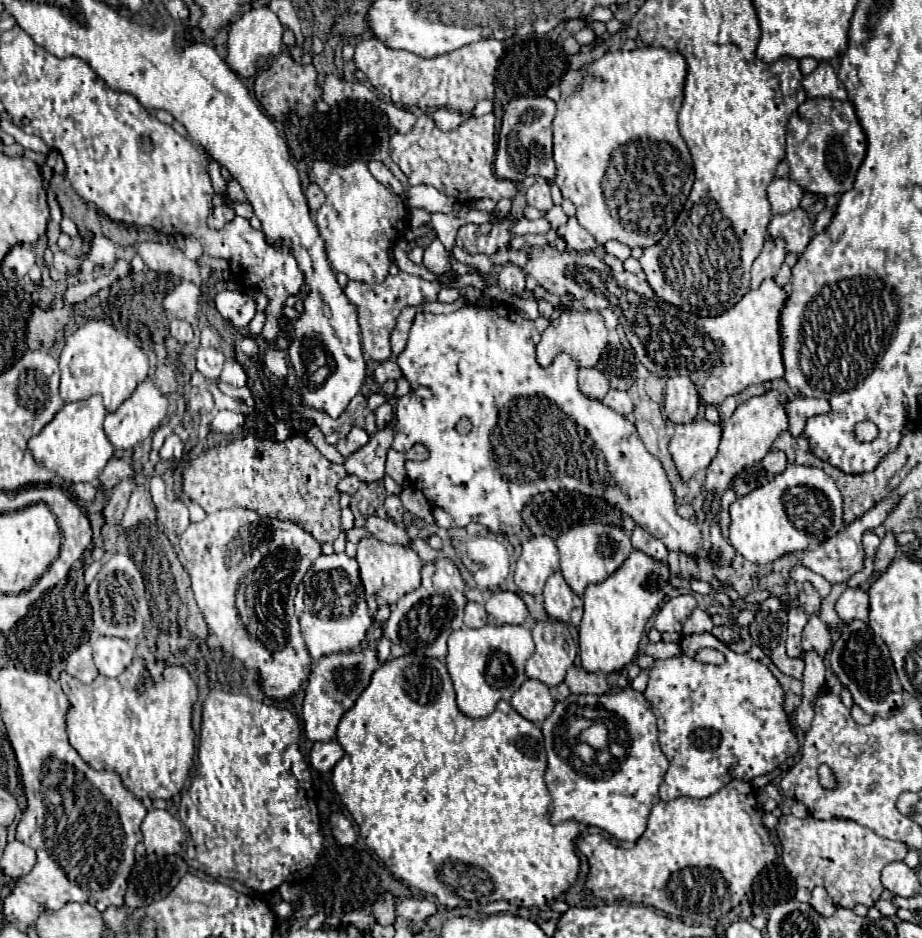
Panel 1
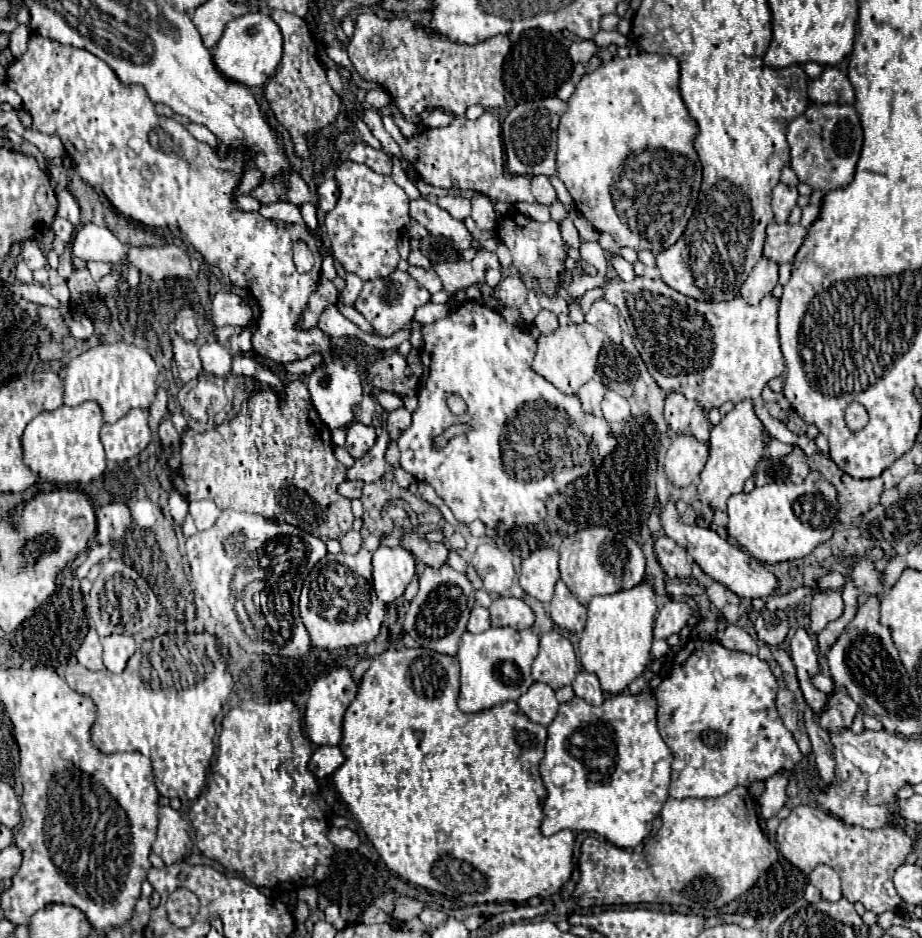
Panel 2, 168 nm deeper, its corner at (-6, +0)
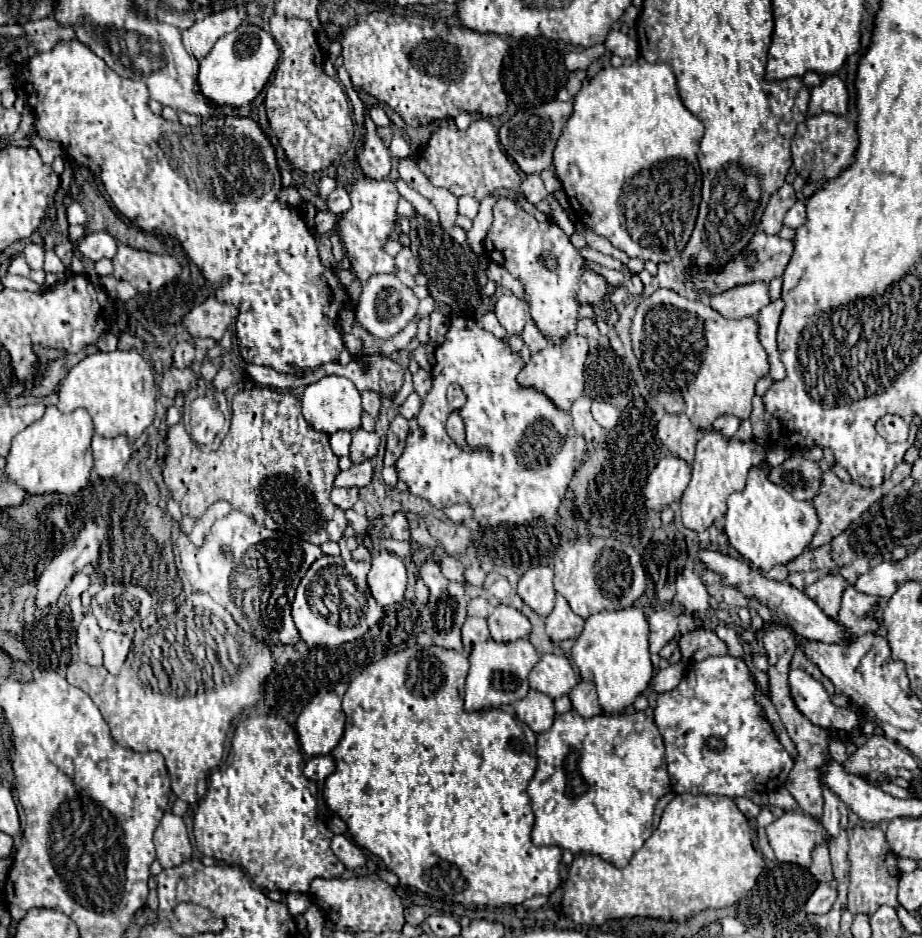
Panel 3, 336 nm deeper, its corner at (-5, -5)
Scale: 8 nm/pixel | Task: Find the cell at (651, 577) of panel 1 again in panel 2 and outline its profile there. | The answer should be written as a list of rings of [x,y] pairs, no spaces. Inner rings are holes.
[[[643,581],[641,585],[615,595],[597,595],[587,605],[589,619],[579,641],[579,659],[587,673],[595,673],[601,689],[609,695],[621,693],[633,679],[641,677],[651,661],[653,619],[657,613],[655,591]]]

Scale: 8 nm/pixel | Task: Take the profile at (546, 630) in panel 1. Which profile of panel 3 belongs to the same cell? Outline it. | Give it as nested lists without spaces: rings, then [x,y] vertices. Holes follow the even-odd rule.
[[[544,654],[530,672],[530,688],[558,698],[568,694],[578,684],[578,676],[566,656]]]

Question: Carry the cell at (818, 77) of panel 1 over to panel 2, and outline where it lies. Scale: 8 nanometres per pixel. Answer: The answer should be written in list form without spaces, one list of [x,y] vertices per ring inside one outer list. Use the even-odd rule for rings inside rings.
[[[825,67],[821,77],[809,83],[807,93],[813,103],[839,103],[839,105],[855,103],[855,93],[849,83],[849,77],[841,73],[837,67]]]

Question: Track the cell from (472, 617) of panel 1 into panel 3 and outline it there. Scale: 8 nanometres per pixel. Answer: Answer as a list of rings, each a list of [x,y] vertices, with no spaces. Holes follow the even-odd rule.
[[[466,618],[462,626],[462,642],[466,650],[470,648],[472,642],[484,642],[488,638],[490,638],[490,632],[488,632],[486,618]]]

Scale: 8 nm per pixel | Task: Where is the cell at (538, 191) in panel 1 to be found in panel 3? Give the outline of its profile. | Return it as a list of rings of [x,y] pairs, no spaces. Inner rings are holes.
[[[538,174],[526,176],[522,180],[522,186],[520,188],[522,188],[522,194],[526,196],[526,200],[532,202],[532,204],[536,204],[540,200],[546,200],[546,196],[548,196],[548,192],[544,188],[544,182],[542,182],[542,178]]]

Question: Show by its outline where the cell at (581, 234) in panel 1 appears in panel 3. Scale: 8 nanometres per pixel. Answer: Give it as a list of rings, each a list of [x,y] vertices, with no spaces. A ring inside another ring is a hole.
[[[628,274],[628,278],[624,280],[624,286],[626,290],[632,294],[632,296],[640,296],[642,294],[642,280],[638,278],[638,274]]]

